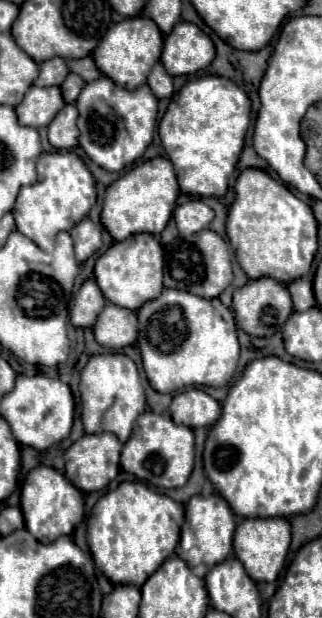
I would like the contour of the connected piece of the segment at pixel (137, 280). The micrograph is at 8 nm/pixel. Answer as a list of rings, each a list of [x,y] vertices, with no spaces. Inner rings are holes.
[[[142,234],[142,236],[130,236],[130,240],[112,244],[96,260],[94,276],[108,302],[136,312],[144,302],[156,300],[160,296],[164,288],[162,268],[164,268],[164,256],[162,256],[160,242],[150,234]]]

